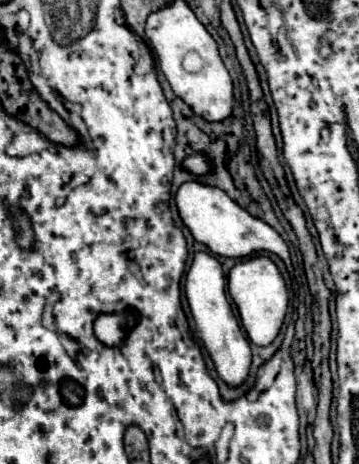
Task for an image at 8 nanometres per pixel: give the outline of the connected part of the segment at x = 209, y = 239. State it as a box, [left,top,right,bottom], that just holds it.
[175,181,294,275]

